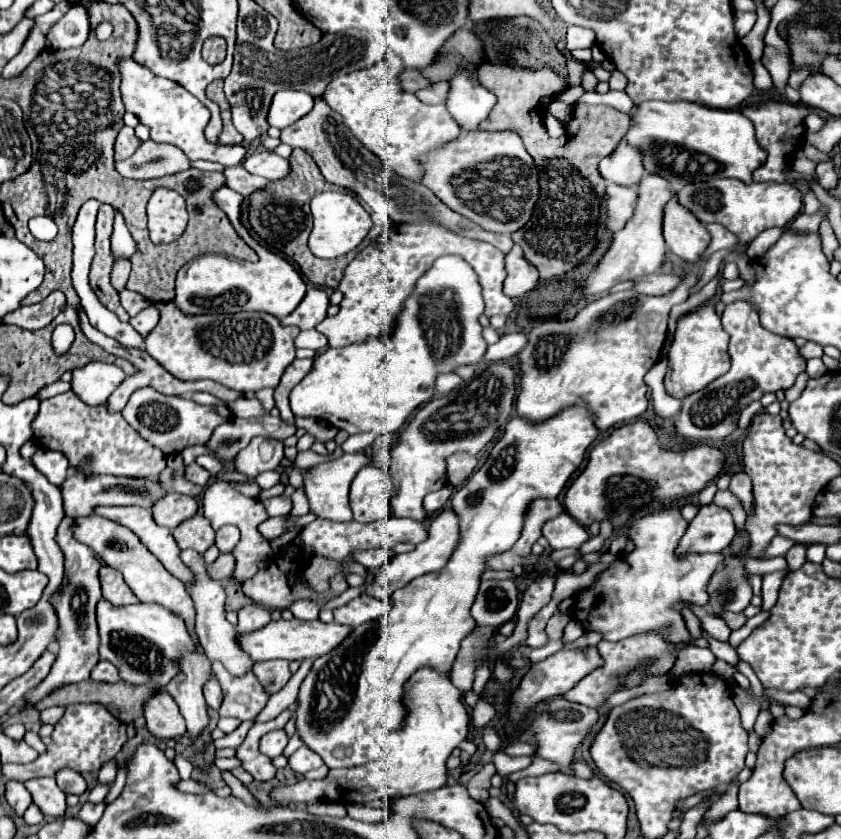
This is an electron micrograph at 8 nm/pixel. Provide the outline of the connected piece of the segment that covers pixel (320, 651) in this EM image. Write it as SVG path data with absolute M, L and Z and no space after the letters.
M277 620L277 622L269 622L263 630L257 630L255 634L243 634L241 636L241 646L243 650L247 650L247 654L259 662L259 660L275 660L275 658L283 658L283 660L305 660L305 658L319 658L327 652L331 652L333 648L337 648L349 634L353 632L351 626L343 626L343 624L325 624L321 620Z

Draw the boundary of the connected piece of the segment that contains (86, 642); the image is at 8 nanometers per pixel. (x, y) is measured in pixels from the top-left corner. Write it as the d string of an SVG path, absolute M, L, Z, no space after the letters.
M63 518L63 522L57 528L57 536L55 536L55 540L63 552L63 558L65 558L63 586L59 588L59 592L55 592L51 596L51 606L57 612L59 630L61 630L61 638L59 638L61 648L59 648L57 660L55 660L49 676L23 698L21 710L25 710L27 706L35 706L45 696L59 690L61 686L87 680L91 674L91 668L99 660L99 652L97 652L99 634L97 634L97 622L95 622L95 606L97 606L97 600L101 598L101 586L99 586L101 562L91 554L91 550L87 550L87 546L83 546L81 542L75 542L71 538L71 530L67 530L67 522L71 522L71 518Z

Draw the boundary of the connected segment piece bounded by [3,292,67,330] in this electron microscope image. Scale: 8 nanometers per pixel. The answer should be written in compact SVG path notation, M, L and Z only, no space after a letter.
M51 292L45 300L31 304L31 306L21 306L15 312L7 314L3 318L5 324L15 324L25 330L39 330L47 326L63 308L65 308L65 294L63 292Z

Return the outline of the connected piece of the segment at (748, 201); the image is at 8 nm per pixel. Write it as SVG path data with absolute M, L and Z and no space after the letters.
M719 178L709 182L693 182L679 190L679 204L691 210L703 224L719 222L739 238L739 244L747 244L759 232L767 228L785 228L801 210L801 192L791 184L755 182L743 184L735 178Z

